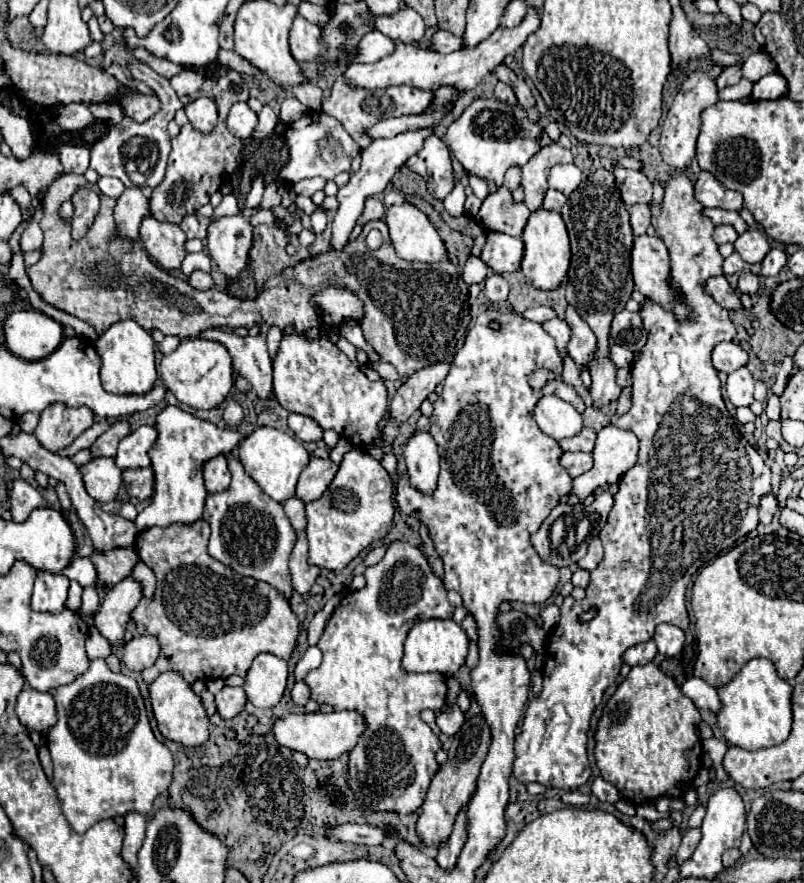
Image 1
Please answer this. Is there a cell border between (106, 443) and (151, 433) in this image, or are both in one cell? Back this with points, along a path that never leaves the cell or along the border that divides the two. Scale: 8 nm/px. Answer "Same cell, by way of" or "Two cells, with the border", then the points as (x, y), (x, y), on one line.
Two cells, with the border (115, 457), (117, 455), (117, 448), (118, 445), (121, 443), (121, 440), (129, 436), (132, 430)

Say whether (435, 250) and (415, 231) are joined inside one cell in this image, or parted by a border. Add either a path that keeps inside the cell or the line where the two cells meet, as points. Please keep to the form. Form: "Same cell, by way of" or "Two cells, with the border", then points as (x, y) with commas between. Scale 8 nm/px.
Same cell, by way of (428, 237)

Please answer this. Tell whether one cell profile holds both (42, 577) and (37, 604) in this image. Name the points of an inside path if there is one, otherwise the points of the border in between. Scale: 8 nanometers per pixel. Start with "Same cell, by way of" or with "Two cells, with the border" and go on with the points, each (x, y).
Same cell, by way of (38, 583)

